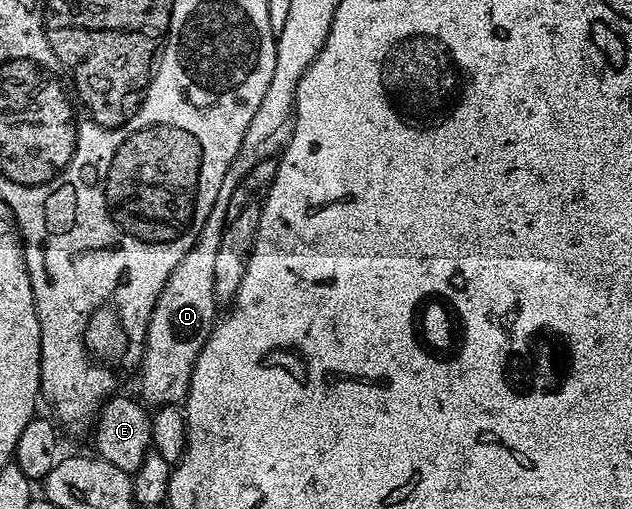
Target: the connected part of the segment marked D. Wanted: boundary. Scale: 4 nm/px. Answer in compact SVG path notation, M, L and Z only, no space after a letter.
M302 31L302 35L284 35L277 32L276 70L272 73L272 82L268 84L268 93L264 93L260 106L256 108L256 114L252 116L252 122L244 133L241 150L236 153L228 173L224 173L224 185L220 185L220 193L216 193L216 201L212 205L212 213L208 213L208 221L204 221L204 229L200 229L192 249L184 253L184 261L176 265L172 277L166 282L156 301L156 309L152 309L140 364L143 395L141 398L151 408L157 409L170 404L182 405L186 402L196 357L200 357L200 349L204 349L216 322L216 253L220 253L220 237L227 225L225 218L231 196L240 190L240 184L260 160L257 151L282 126L285 128L291 122L300 77L304 77L312 61L316 61L320 49L324 49L327 37L328 31L310 31L310 35L306 35L306 31Z

